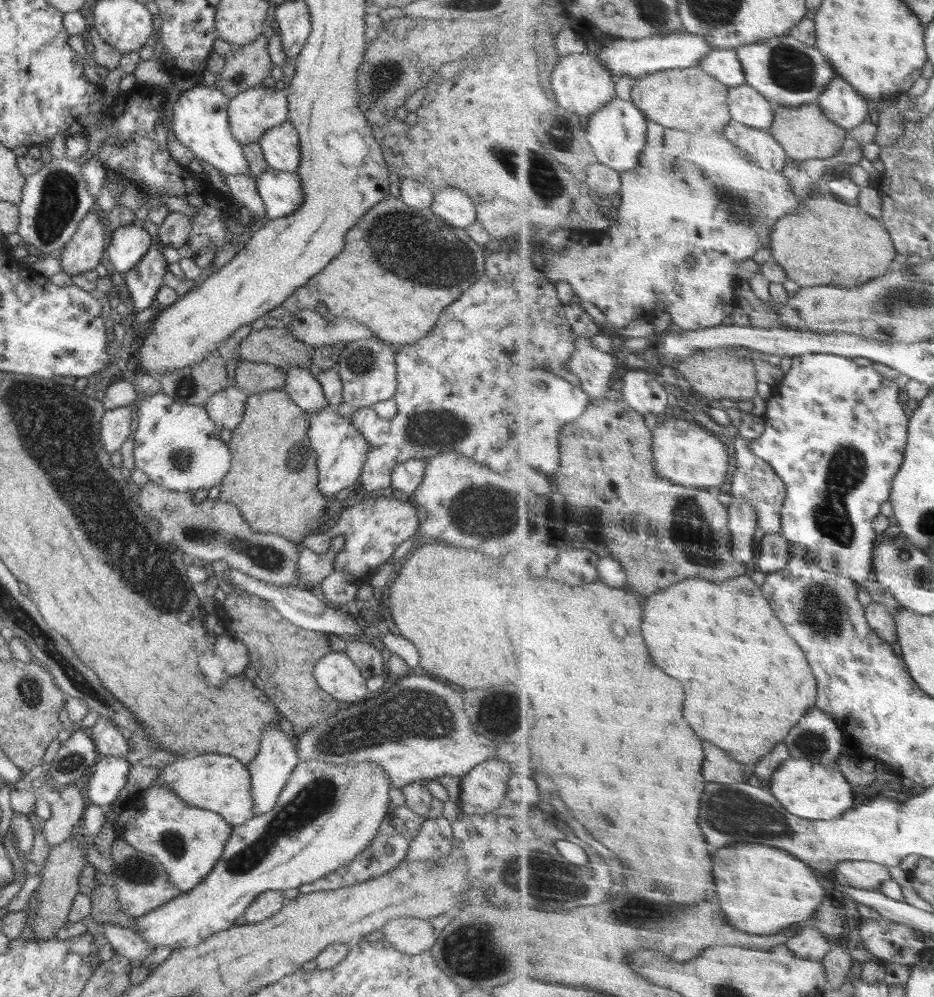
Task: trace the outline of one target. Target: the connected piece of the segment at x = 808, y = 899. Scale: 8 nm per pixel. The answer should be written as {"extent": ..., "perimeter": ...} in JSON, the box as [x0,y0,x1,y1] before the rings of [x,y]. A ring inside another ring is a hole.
{"extent":[716,844,827,935],"perimeter":[[[746,844],[746,846],[724,848],[724,852],[718,852],[718,854],[716,854],[716,882],[718,882],[718,894],[720,894],[720,898],[722,898],[722,902],[717,903],[722,904],[724,912],[728,914],[730,924],[732,924],[732,926],[736,926],[736,928],[740,928],[740,930],[743,930],[744,932],[750,932],[750,934],[776,935],[785,932],[792,926],[807,924],[808,922],[814,920],[820,906],[827,903],[826,887],[820,886],[820,882],[818,882],[818,878],[816,878],[816,874],[814,874],[814,870],[812,870],[810,865],[806,864],[806,862],[803,862],[802,860],[799,860],[799,858],[796,858],[792,852],[788,852],[784,849],[780,850],[780,848],[766,844],[764,844],[764,846],[760,846],[760,844]]]}

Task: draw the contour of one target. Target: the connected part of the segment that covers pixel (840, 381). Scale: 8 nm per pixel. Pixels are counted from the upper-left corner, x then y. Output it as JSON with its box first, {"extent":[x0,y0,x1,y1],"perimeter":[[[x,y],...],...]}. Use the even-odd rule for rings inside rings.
{"extent":[752,353,910,582],"perimeter":[[[808,353],[793,357],[792,368],[785,376],[782,384],[775,387],[771,398],[767,401],[767,430],[758,439],[752,443],[752,450],[765,458],[770,464],[775,466],[776,472],[786,483],[788,483],[788,498],[784,504],[783,518],[784,532],[782,535],[792,543],[800,543],[806,545],[810,552],[812,560],[819,561],[820,565],[827,572],[835,573],[842,577],[853,578],[855,582],[866,582],[872,574],[874,566],[874,551],[880,541],[880,535],[874,530],[874,520],[883,514],[883,504],[891,500],[892,489],[895,486],[895,478],[899,475],[900,469],[903,467],[907,458],[908,426],[910,418],[906,416],[904,404],[900,399],[902,388],[898,386],[895,378],[889,376],[888,380],[873,368],[872,365],[860,366],[858,362],[854,362],[852,357],[840,356],[832,353]]]}

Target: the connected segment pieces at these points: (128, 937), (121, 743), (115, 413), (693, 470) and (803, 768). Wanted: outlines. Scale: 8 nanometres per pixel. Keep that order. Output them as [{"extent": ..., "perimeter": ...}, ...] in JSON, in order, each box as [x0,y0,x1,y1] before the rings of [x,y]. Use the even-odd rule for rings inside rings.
[{"extent":[100,924,154,963],"perimeter":[[[100,924],[100,931],[108,938],[114,952],[132,960],[133,963],[146,963],[146,959],[154,946],[140,938],[132,928],[116,926],[116,924]]]},{"extent":[91,718,135,761],"perimeter":[[[99,718],[91,728],[92,740],[100,756],[118,756],[133,761],[135,754],[130,754],[130,746],[122,732],[108,719]]]},{"extent":[100,406,135,454],"perimeter":[[[128,406],[105,410],[100,422],[100,440],[108,454],[118,452],[134,431],[135,412]]]},{"extent":[654,416,734,489],"perimeter":[[[680,416],[678,420],[666,422],[654,430],[654,456],[656,468],[660,476],[668,480],[682,483],[687,487],[708,489],[710,486],[720,487],[728,480],[728,472],[733,464],[734,453],[729,448],[725,439],[716,432],[707,430],[699,422],[692,424],[689,418]]]},{"extent":[771,760,857,820],"perimeter":[[[788,760],[771,781],[771,789],[780,802],[791,812],[810,820],[832,820],[844,816],[857,806],[854,792],[856,788],[846,780],[838,768],[814,764],[811,760]]]}]

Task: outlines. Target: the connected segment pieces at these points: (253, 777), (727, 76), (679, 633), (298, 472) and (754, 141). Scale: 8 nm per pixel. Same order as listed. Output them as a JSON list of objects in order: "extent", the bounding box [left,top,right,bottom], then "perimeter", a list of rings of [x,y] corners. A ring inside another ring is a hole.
[{"extent":[247,726,298,816],"perimeter":[[[280,726],[264,728],[260,736],[260,750],[254,756],[254,760],[247,765],[251,782],[250,792],[252,792],[252,802],[254,802],[252,805],[254,816],[262,816],[276,806],[280,791],[288,782],[290,773],[298,763],[295,742],[288,738],[288,734]]]},{"extent":[700,49,748,88],"perimeter":[[[737,49],[712,50],[712,54],[706,56],[700,65],[731,88],[748,84],[746,69]]]},{"extent":[644,575,819,762],"perimeter":[[[744,575],[728,580],[727,582],[712,582],[702,576],[693,576],[680,584],[676,584],[659,594],[652,595],[645,601],[644,616],[644,636],[648,636],[648,642],[652,644],[652,652],[656,652],[656,662],[670,674],[676,676],[678,680],[684,682],[684,686],[688,688],[688,708],[686,708],[686,716],[690,720],[690,724],[696,728],[696,732],[700,732],[700,736],[704,736],[704,740],[710,740],[714,744],[718,744],[724,750],[730,750],[732,756],[736,756],[736,760],[740,762],[754,762],[754,760],[762,760],[764,756],[768,756],[770,752],[774,752],[774,748],[784,742],[784,738],[792,732],[792,728],[796,728],[800,724],[800,720],[812,711],[817,709],[819,700],[819,680],[808,662],[806,652],[800,648],[800,644],[790,636],[790,632],[786,630],[784,622],[776,616],[773,604],[770,604],[764,598],[763,588],[758,586],[750,576]]]},{"extent":[218,389,333,544],"perimeter":[[[282,389],[249,395],[242,422],[232,431],[227,444],[232,458],[230,470],[219,484],[218,499],[234,504],[254,532],[276,533],[297,544],[308,535],[321,531],[322,515],[325,515],[327,503],[333,501],[318,489],[317,454],[308,438],[308,417]]]},{"extent":[723,120,789,173],"perimeter":[[[733,120],[723,133],[744,150],[751,162],[765,170],[772,173],[784,172],[789,164],[788,151],[768,130],[753,128]]]}]

